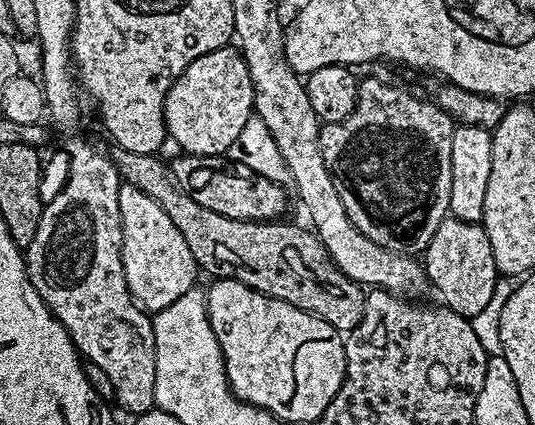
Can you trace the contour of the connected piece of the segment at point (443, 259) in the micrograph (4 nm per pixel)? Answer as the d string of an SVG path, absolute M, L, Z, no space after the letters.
M447 216L440 228L432 232L432 240L424 251L424 269L432 290L442 297L439 298L441 305L467 320L473 320L488 300L492 300L492 292L500 281L486 229L479 223L465 222L453 216Z

